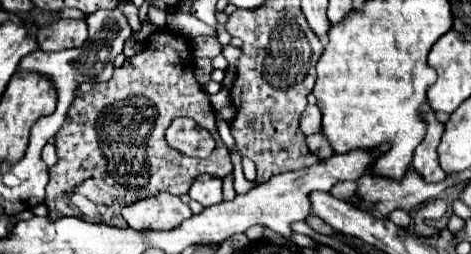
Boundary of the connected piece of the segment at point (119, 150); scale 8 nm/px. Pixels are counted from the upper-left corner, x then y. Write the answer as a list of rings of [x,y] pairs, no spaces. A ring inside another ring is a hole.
[[[158,29],[146,39],[138,55],[116,67],[108,83],[80,85],[64,125],[56,133],[58,163],[50,169],[50,183],[46,187],[48,209],[60,209],[60,213],[76,217],[76,211],[68,209],[68,197],[82,181],[104,179],[100,173],[112,173],[112,177],[126,175],[126,181],[136,181],[136,187],[148,187],[146,193],[168,191],[172,195],[186,195],[192,181],[202,173],[212,173],[220,179],[232,173],[230,153],[218,135],[208,93],[196,81],[194,67],[190,43],[180,33]],[[176,117],[192,117],[212,133],[216,149],[210,157],[194,159],[168,147],[164,131]]]

